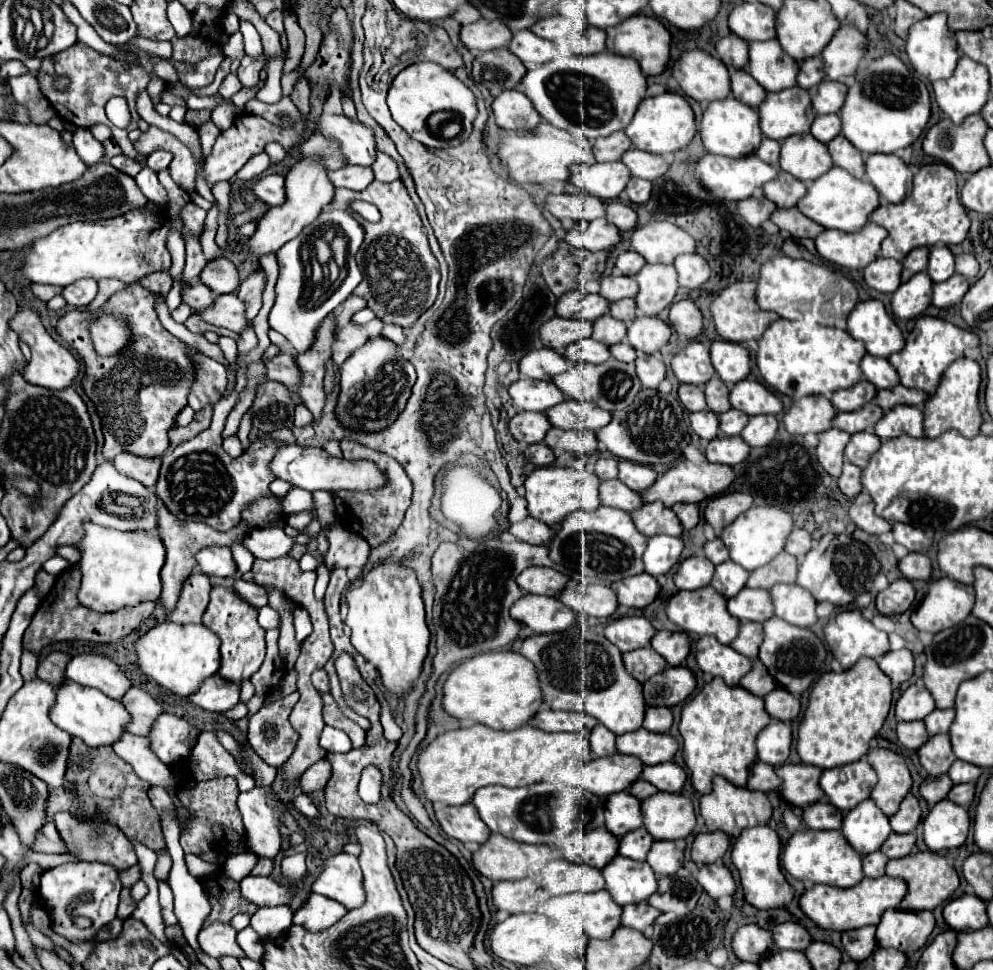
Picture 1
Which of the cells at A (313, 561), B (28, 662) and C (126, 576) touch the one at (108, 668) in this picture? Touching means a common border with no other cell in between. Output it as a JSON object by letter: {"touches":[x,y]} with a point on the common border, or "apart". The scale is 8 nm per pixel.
{"A":"apart","B":"apart","C":"apart"}

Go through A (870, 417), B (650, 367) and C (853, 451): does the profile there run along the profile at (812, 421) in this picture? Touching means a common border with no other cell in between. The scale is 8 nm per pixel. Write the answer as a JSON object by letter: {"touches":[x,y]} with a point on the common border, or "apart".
{"A":{"touches":[832,418]},"B":"apart","C":"apart"}

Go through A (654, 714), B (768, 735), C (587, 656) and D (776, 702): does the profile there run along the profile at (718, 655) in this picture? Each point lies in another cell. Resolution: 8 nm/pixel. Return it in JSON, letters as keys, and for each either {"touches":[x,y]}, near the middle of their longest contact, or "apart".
{"A":"apart","B":"apart","C":"apart","D":"apart"}

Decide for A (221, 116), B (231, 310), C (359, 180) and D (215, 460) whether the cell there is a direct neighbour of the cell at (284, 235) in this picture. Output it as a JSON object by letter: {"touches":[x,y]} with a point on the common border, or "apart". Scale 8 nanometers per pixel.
{"A":"apart","B":"apart","C":{"touches":[329,179]},"D":{"touches":[267,254]}}

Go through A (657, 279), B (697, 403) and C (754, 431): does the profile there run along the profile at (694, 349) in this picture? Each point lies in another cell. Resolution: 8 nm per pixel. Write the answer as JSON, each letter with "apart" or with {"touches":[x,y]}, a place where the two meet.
{"A":"apart","B":{"touches":[692,383]},"C":"apart"}

